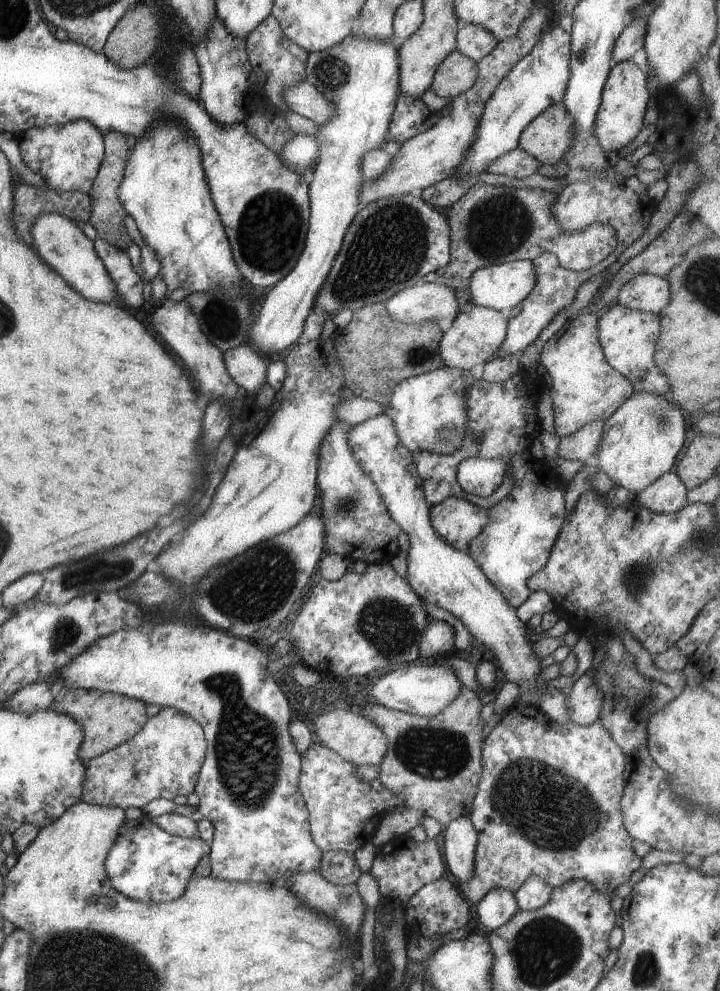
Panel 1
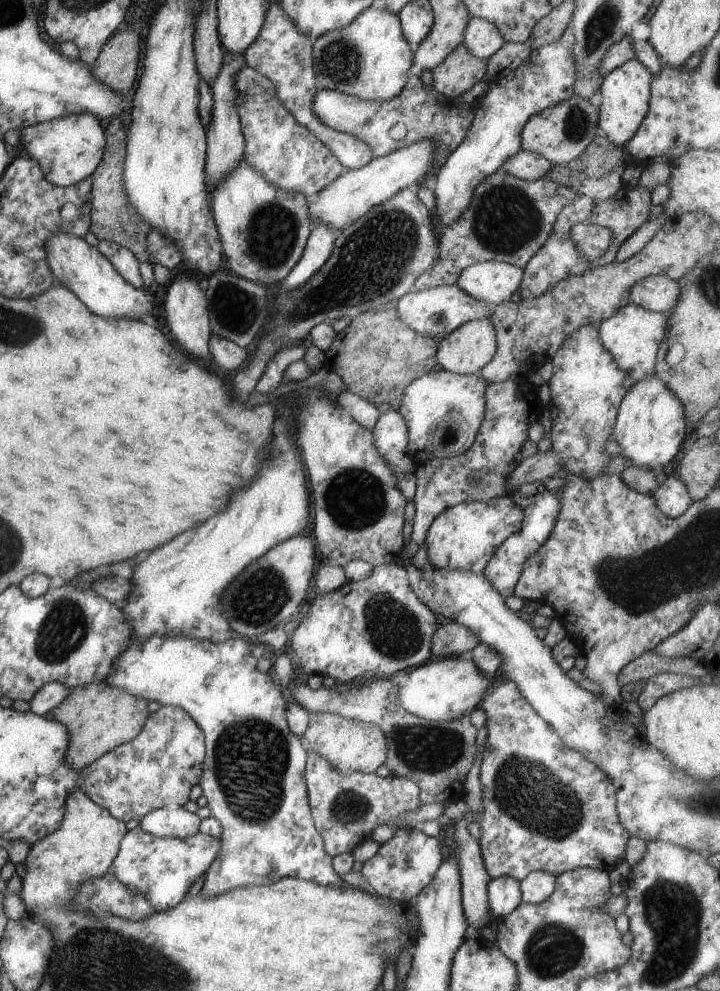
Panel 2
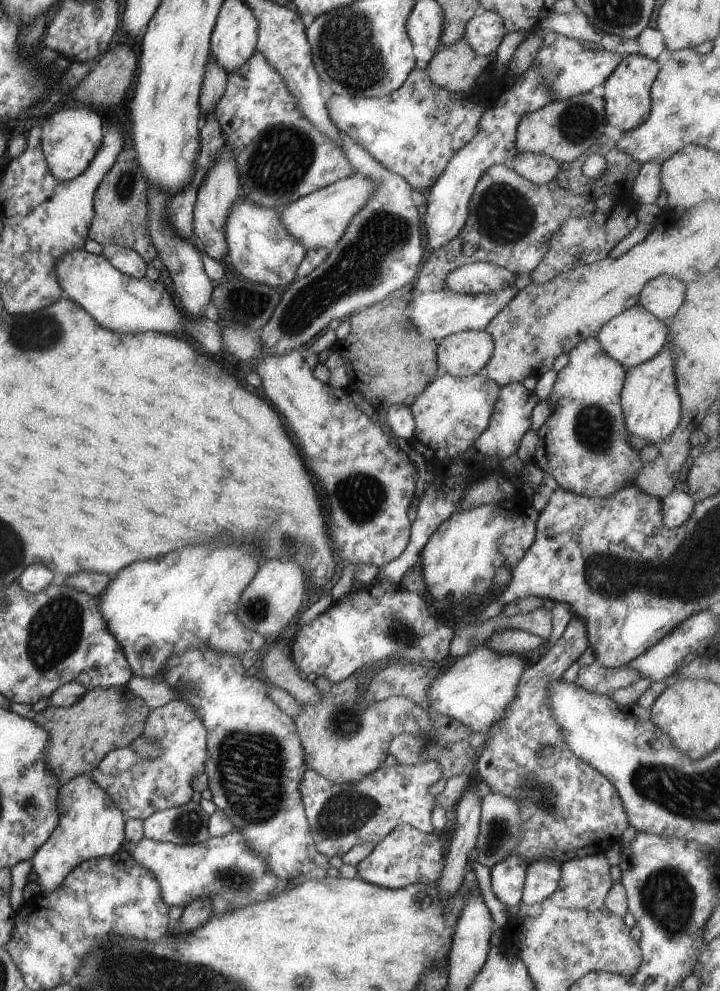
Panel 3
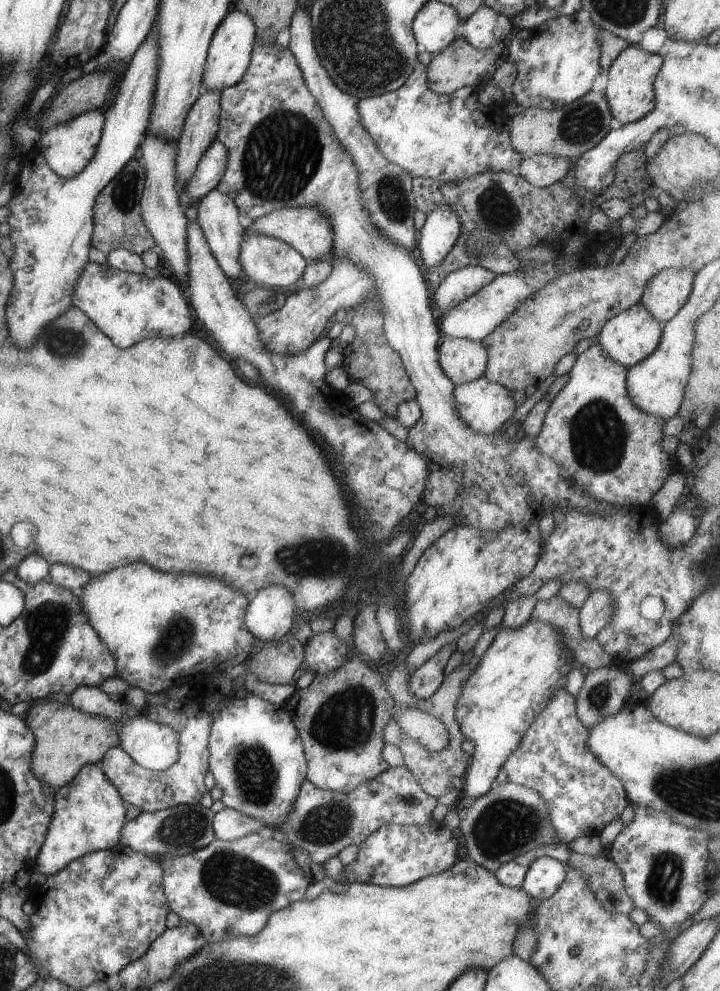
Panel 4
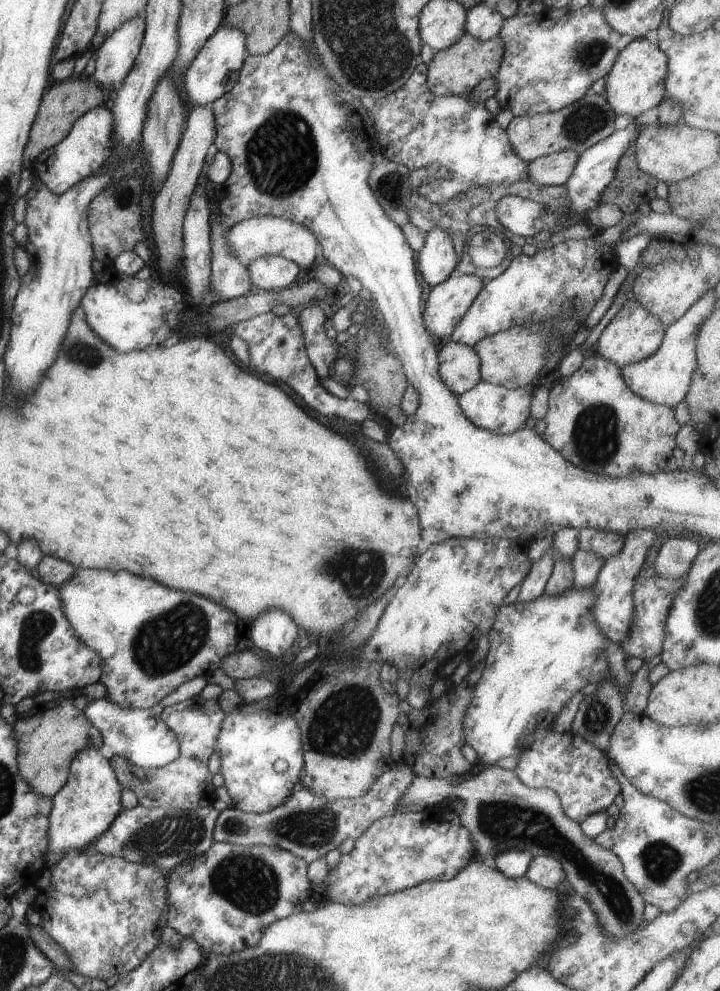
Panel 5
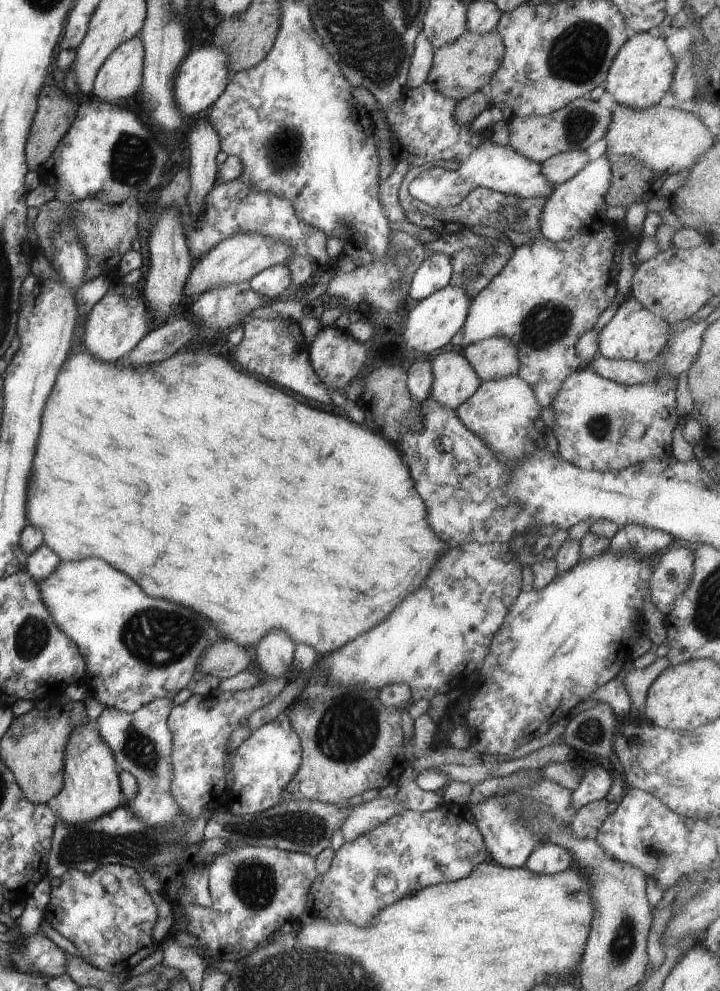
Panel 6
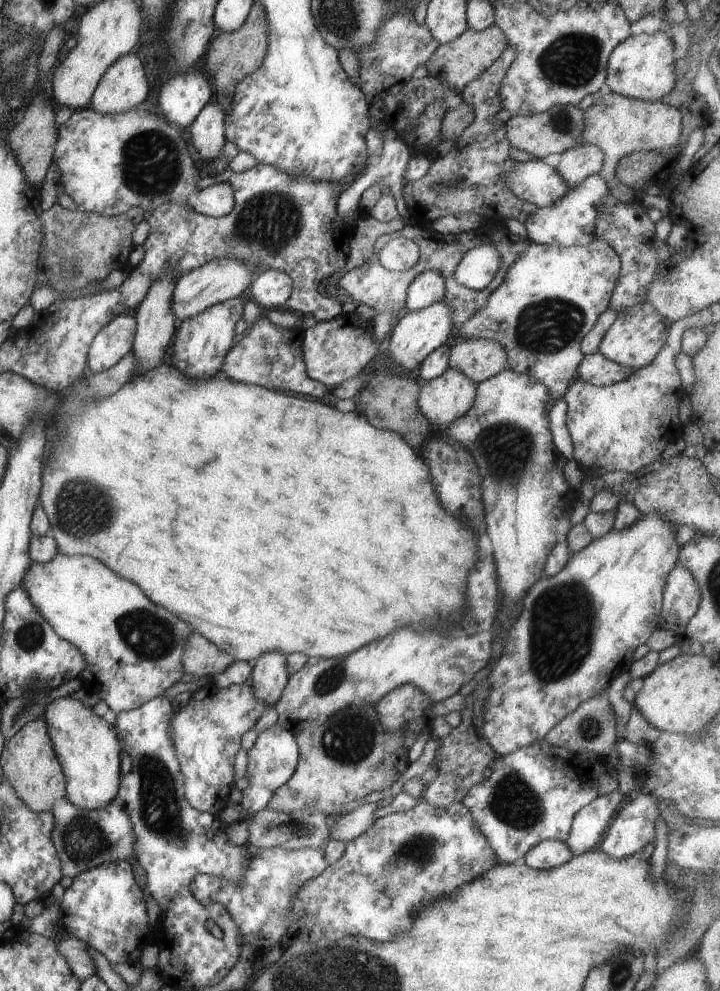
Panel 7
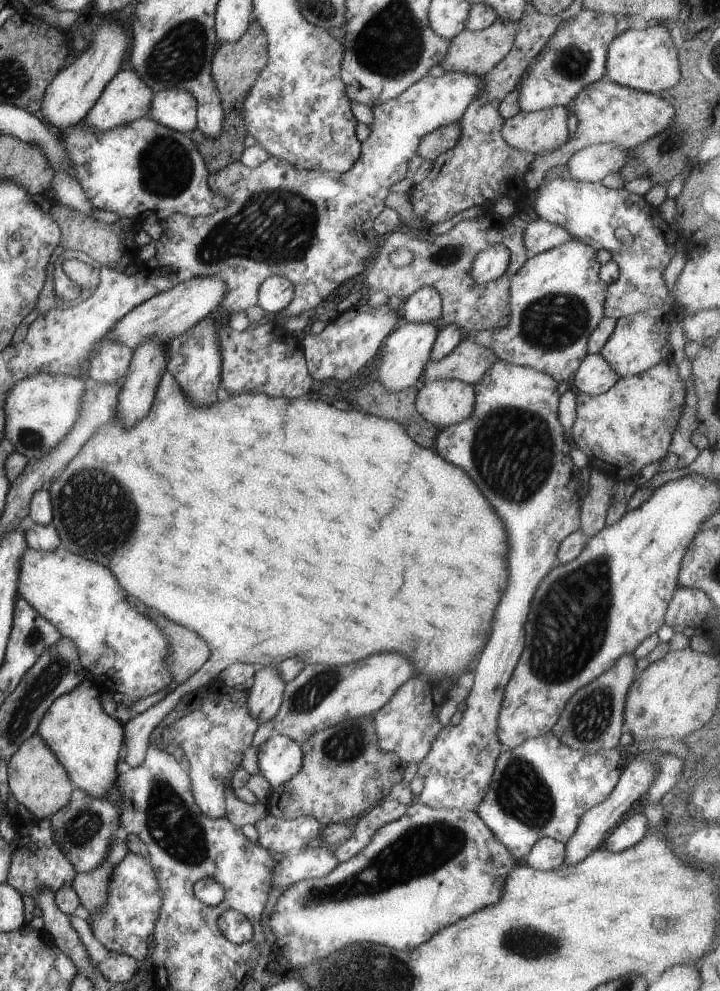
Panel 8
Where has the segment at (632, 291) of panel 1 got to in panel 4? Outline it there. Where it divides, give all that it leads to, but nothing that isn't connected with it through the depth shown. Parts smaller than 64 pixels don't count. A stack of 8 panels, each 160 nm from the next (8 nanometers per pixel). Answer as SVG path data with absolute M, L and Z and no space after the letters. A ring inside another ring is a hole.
M690 269L661 270L645 284L641 303L658 322L666 324L688 300L694 279Z

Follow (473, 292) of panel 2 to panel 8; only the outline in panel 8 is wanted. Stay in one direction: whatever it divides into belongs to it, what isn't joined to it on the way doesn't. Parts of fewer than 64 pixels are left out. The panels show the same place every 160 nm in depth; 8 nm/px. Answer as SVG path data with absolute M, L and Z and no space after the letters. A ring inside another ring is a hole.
M441 322L434 323L406 323L398 330L393 330L382 343L379 350L382 356L380 368L378 368L378 379L388 391L393 393L406 390L410 387L418 387L422 380L423 370L431 360L431 352L440 328Z

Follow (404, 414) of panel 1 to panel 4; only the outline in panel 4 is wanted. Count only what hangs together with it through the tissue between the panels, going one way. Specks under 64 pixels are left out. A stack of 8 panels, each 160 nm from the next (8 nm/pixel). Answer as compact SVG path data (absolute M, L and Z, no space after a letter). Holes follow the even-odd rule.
M486 377L469 383L458 383L453 393L461 420L474 432L487 435L498 432L521 405L517 403L513 392L501 384L490 382Z

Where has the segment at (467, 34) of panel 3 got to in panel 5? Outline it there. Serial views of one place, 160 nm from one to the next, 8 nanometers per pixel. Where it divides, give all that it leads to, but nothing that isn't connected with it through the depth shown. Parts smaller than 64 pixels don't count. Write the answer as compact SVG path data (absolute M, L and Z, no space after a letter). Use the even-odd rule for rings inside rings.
M482 1L467 10L465 32L478 40L487 41L499 34L504 19L492 5Z

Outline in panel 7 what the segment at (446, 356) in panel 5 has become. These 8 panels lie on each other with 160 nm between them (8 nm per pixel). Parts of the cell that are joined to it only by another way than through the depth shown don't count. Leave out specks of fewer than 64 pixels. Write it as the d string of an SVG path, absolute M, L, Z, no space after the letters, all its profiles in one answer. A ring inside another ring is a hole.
M448 368L434 380L419 381L418 407L433 429L447 428L474 405L478 383Z

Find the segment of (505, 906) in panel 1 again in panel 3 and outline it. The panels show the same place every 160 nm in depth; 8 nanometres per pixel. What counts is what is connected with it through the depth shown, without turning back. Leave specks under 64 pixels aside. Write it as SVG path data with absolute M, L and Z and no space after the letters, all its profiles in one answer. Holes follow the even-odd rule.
M512 854L490 870L492 891L508 909L514 911L521 903L528 862Z

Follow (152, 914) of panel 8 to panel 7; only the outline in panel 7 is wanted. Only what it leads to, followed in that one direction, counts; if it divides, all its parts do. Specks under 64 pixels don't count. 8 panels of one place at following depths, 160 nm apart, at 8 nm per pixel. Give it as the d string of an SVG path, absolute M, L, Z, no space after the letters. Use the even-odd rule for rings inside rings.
M129 861L108 862L72 877L59 910L63 928L74 938L102 953L113 964L140 965L142 951L154 944L146 900L136 884Z

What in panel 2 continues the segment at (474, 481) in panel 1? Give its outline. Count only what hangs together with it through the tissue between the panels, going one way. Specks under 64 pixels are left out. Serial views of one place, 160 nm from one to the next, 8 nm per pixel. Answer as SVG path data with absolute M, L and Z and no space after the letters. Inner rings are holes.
M536 480L522 484L516 492L512 493L512 500L516 508L520 508L520 512L524 514L522 518L522 526L516 534L512 534L510 538L506 538L504 542L496 548L496 552L492 554L492 558L488 560L483 574L492 582L492 586L504 596L504 598L514 596L514 588L516 582L520 580L522 570L524 570L524 562L528 562L528 558L532 554L536 554L540 546L548 540L548 536L552 534L552 528L557 524L557 518L560 516L560 498L558 494L549 490L547 482Z

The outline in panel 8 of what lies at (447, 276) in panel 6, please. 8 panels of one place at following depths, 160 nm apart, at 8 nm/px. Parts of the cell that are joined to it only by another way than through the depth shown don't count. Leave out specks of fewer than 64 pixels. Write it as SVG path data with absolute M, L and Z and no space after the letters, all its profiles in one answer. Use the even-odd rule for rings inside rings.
M422 287L414 291L404 304L404 318L408 323L434 323L440 321L440 293L432 287Z

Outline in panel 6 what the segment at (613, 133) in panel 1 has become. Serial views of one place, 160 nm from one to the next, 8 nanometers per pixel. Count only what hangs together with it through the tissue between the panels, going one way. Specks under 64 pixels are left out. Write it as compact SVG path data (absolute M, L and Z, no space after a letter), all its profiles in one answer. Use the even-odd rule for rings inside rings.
M660 32L636 33L616 53L607 72L604 88L614 96L618 105L647 109L658 105L668 90L672 90L676 63Z

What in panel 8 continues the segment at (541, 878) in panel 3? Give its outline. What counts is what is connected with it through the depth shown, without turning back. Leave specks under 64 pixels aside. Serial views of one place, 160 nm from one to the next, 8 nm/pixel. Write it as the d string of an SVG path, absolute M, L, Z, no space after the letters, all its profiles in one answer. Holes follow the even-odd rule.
M550 837L541 838L527 852L522 862L533 869L551 871L563 866L565 844Z

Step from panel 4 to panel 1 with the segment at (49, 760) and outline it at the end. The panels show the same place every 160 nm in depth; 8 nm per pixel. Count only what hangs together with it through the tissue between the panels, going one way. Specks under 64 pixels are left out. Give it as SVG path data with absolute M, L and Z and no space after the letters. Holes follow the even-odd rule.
M66 686L55 689L54 703L51 705L51 710L66 714L74 718L76 722L80 722L80 726L84 730L84 740L80 750L78 750L78 756L80 756L80 761L84 766L92 758L97 758L121 746L134 734L138 734L149 720L146 709L147 704L142 700L95 689L66 688Z

